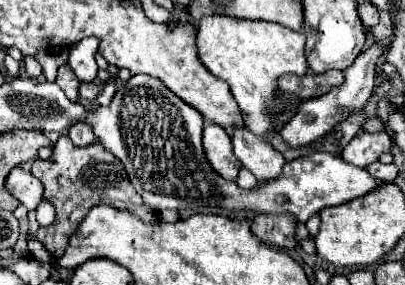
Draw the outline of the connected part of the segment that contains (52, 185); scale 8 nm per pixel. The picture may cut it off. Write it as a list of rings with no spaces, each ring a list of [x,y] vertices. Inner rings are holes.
[[[63,134],[55,148],[53,156],[49,160],[33,160],[31,174],[41,180],[45,192],[43,196],[55,206],[57,216],[51,226],[39,228],[37,240],[55,256],[61,258],[71,234],[77,230],[79,222],[87,216],[87,212],[97,204],[107,204],[117,210],[127,210],[141,218],[147,224],[159,224],[159,214],[147,206],[141,196],[131,186],[127,172],[123,170],[123,164],[109,152],[103,150],[101,142],[93,142],[91,146],[75,146],[67,134]]]

